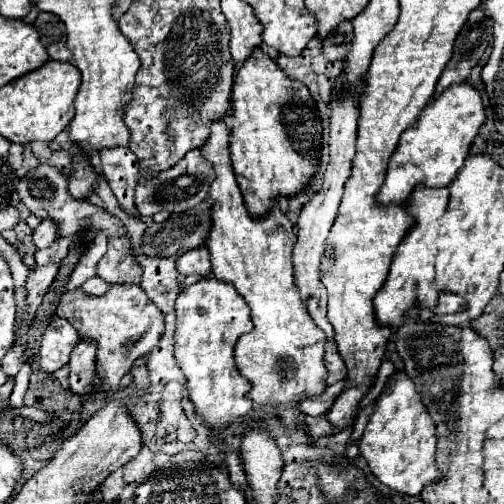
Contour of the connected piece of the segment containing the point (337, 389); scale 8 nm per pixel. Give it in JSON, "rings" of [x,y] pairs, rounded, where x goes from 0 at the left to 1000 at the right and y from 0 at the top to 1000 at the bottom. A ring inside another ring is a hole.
{"rings":[[[669,758],[661,766],[653,766],[637,786],[625,786],[621,794],[605,794],[605,802],[597,802],[597,817],[613,821],[613,825],[641,825],[657,802],[665,798],[665,790],[685,774],[688,758]]]}

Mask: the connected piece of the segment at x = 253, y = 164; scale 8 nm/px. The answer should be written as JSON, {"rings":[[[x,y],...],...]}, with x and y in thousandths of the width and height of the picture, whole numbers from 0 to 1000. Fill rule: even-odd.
{"rings":[[[502,95],[498,111],[466,139],[462,179],[462,258],[454,266],[454,306],[466,337],[470,365],[482,381],[486,401],[494,405],[494,421],[526,421],[542,397],[554,389],[589,385],[613,353],[625,345],[633,294],[637,294],[637,238],[625,218],[625,202],[609,179],[609,171],[593,159],[573,155],[542,115],[534,115],[518,95]]]}

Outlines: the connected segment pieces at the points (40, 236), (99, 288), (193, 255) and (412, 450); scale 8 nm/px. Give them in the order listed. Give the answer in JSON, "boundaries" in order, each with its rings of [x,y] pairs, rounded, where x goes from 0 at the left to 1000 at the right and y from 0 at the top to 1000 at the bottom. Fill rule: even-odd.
{"boundaries":[[[[85,437],[65,458],[65,482],[73,496],[97,490],[109,476],[113,444],[105,437]]],[[[185,548],[185,552],[177,552],[177,556],[161,567],[161,575],[173,579],[173,583],[200,583],[200,579],[212,579],[212,575],[216,575],[216,563],[204,560],[200,552]]],[[[403,488],[367,500],[363,508],[355,508],[351,516],[351,536],[367,548],[379,544],[395,544],[399,552],[415,552],[419,548],[419,524],[415,524],[415,500],[407,500]]],[[[788,738],[776,746],[768,770],[752,786],[752,798],[732,825],[724,861],[712,881],[716,905],[728,913],[736,937],[748,952],[772,964],[780,976],[800,984],[831,984],[835,972],[867,948],[863,925],[863,849],[859,833],[843,817],[835,802],[835,786],[827,786],[823,762],[808,750],[804,738]]]]}

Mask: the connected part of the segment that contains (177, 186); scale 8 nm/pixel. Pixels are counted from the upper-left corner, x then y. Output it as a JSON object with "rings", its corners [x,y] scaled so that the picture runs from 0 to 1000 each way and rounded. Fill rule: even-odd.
{"rings":[[[379,298],[343,333],[315,345],[300,345],[300,357],[276,361],[268,377],[268,409],[280,421],[280,429],[304,429],[323,417],[367,421],[411,393],[419,361],[423,361],[423,349],[415,349],[415,325],[399,317],[399,306],[391,298]]]}

